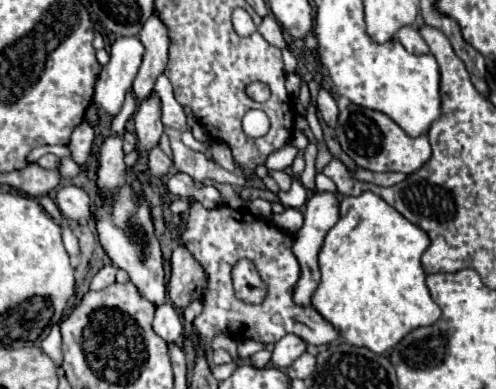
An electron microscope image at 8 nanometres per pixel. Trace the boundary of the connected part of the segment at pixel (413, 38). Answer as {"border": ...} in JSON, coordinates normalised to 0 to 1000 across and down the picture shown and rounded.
{"border":[[[815,67],[815,72],[806,72],[806,77],[798,82],[798,98],[810,108],[810,118],[815,118],[823,134],[831,134],[831,139],[863,139],[863,118],[859,118],[859,108],[851,103],[843,72],[835,72],[835,67]]]}

